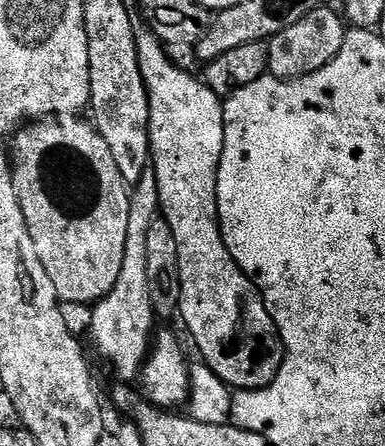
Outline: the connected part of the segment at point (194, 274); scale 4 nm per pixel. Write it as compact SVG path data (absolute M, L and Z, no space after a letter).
M139 21L135 23L135 44L137 45L137 65L141 69L141 77L143 78L143 83L147 86L147 96L149 97L149 141L151 142L151 162L149 167L157 177L161 218L167 222L169 229L173 229L173 237L177 240L177 261L179 262L180 273L178 318L183 318L183 323L187 326L188 333L195 338L195 347L199 350L198 358L207 364L207 370L217 373L217 377L221 377L221 381L235 391L260 391L262 387L268 387L272 383L281 369L283 364L283 342L279 340L279 330L273 325L273 317L269 317L269 313L263 304L263 299L259 296L258 289L251 284L251 278L235 264L223 240L221 218L219 219L219 191L221 195L221 172L219 166L223 160L223 146L225 145L224 100L217 93L213 93L213 89L209 89L202 78L195 76L194 79L189 72L182 71L167 56L169 54L168 48L160 43L158 37L151 32L146 22Z

